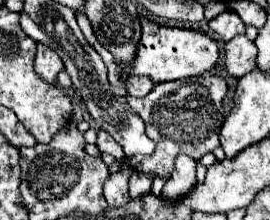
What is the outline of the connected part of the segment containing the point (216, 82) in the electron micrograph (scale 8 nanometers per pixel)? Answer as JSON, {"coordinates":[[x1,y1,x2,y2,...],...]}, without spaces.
{"coordinates":[[198,76,198,78,188,78,188,80,156,84,154,90,144,98,126,96,130,108,146,122,148,138,156,142,156,152,152,156,142,158,142,160,128,158,128,164,146,174,166,176,172,172,174,160,180,152,198,160,204,154,218,148,220,146,218,130,222,124,222,116,218,114,216,106,222,106,226,92,228,92,228,86,220,76]]}

